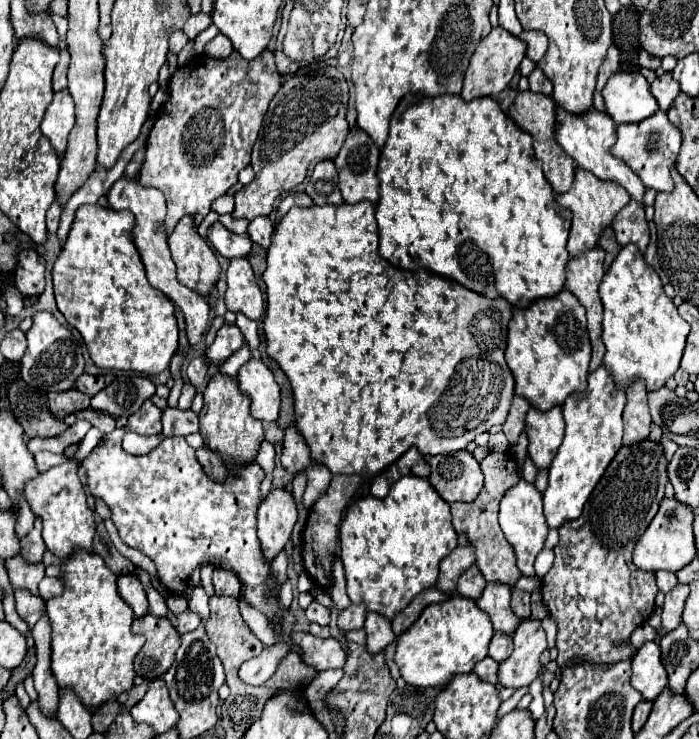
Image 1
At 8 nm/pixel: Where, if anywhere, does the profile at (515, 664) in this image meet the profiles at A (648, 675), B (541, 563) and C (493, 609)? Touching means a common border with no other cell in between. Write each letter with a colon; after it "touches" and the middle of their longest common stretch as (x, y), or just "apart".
A: apart
B: apart
C: touches (516, 627)

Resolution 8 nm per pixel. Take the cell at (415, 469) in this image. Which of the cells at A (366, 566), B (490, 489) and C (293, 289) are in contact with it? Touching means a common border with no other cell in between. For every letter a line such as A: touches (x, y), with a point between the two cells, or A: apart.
A: touches (414, 476)
B: apart
C: touches (407, 450)

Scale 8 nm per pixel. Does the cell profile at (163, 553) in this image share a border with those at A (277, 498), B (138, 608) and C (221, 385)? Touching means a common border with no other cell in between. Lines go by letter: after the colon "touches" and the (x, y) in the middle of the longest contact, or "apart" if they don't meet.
A: touches (258, 537)
B: apart
C: touches (240, 468)

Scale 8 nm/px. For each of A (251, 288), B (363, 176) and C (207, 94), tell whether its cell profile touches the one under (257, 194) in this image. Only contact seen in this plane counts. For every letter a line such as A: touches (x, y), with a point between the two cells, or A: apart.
A: apart
B: touches (342, 147)
C: touches (263, 120)

